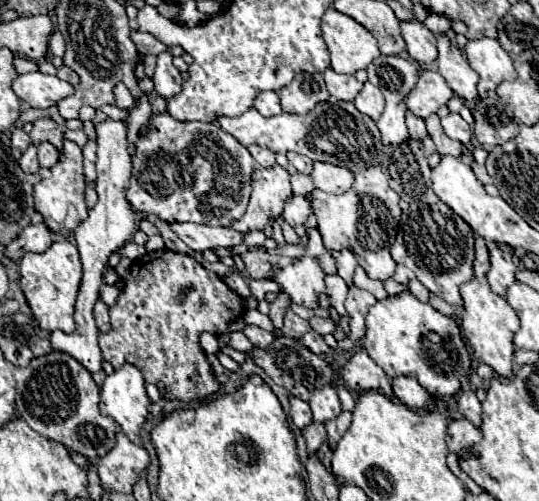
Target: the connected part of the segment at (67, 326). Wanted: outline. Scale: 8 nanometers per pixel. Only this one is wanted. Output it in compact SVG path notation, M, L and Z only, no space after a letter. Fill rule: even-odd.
M59 239L55 241L45 253L25 253L25 257L19 263L19 273L27 281L25 285L25 297L27 303L39 321L41 329L47 331L75 331L75 297L81 283L81 265L79 265L79 251L73 243Z

